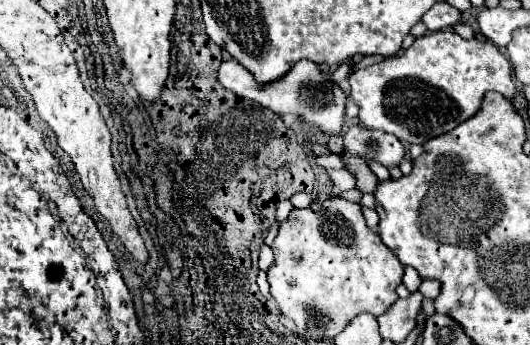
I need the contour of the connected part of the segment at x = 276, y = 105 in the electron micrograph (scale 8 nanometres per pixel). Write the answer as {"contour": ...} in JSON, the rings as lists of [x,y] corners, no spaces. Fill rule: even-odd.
{"contour":[[[233,59],[221,63],[217,77],[223,87],[231,89],[239,97],[247,97],[251,101],[261,103],[277,115],[293,115],[303,123],[321,129],[329,137],[341,133],[341,127],[345,123],[347,93],[331,81],[329,73],[323,73],[321,67],[311,61],[297,61],[283,77],[279,77],[279,81],[273,81],[273,85],[257,85],[255,77],[251,77],[251,73],[247,73],[247,69],[243,69],[243,65]]]}

